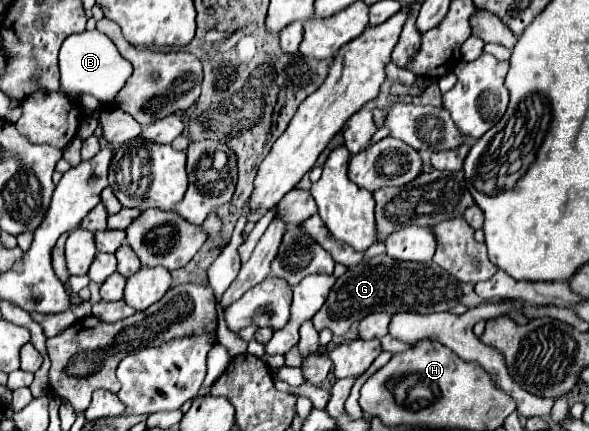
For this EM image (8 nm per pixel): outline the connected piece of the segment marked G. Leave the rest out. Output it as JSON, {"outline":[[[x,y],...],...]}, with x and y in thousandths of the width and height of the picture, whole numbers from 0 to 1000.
{"outline":[[[640,592],[620,610],[610,610],[606,619],[593,624],[586,638],[579,638],[572,647],[572,657],[565,661],[565,675],[559,680],[555,698],[548,703],[548,712],[538,722],[538,731],[531,731],[531,759],[538,768],[548,763],[562,763],[565,777],[586,777],[589,763],[603,749],[613,745],[620,731],[626,726],[640,726],[640,722],[654,722],[654,726],[681,726],[681,722],[694,722],[694,726],[742,726],[742,722],[766,722],[772,708],[793,708],[810,712],[813,703],[820,703],[817,689],[806,684],[803,661],[800,657],[776,657],[776,647],[769,647],[759,629],[752,629],[749,619],[742,619],[742,610],[725,606],[725,610],[698,610],[698,606],[671,606],[660,592]]]}

